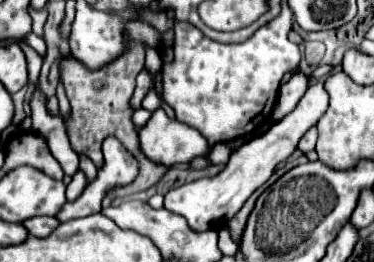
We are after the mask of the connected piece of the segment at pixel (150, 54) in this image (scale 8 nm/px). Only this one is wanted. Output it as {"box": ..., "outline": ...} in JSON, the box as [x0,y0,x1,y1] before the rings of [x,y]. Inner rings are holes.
{"box":[146,47,162,77],"outline":[[[150,47],[150,49],[146,51],[146,67],[148,67],[148,71],[152,73],[152,77],[156,77],[156,73],[158,73],[158,69],[160,69],[160,65],[162,65],[162,59],[160,59],[158,51]]]}

